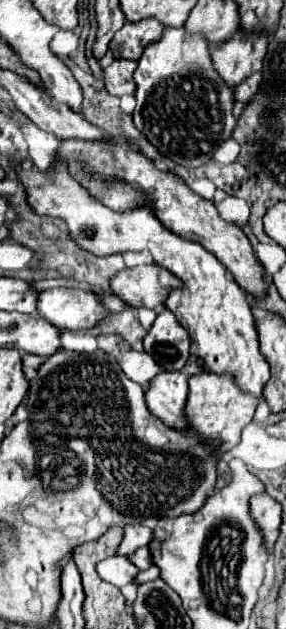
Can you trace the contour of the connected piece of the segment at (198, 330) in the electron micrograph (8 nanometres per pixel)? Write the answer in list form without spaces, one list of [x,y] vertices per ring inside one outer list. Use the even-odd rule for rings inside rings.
[[[58,156],[54,158],[50,172],[40,172],[38,168],[24,170],[20,164],[16,164],[16,172],[26,190],[28,206],[38,216],[62,218],[68,224],[70,238],[82,250],[94,256],[110,256],[112,252],[128,250],[148,252],[158,266],[164,266],[178,280],[182,280],[182,288],[172,290],[164,304],[176,314],[180,324],[190,334],[192,348],[186,364],[188,374],[230,372],[242,390],[262,396],[262,388],[270,378],[270,368],[260,354],[258,332],[246,294],[228,276],[228,270],[200,242],[186,240],[170,232],[160,224],[160,220],[156,220],[148,204],[138,206],[132,212],[114,212],[106,208],[78,184],[78,180],[68,172],[68,164]]]

